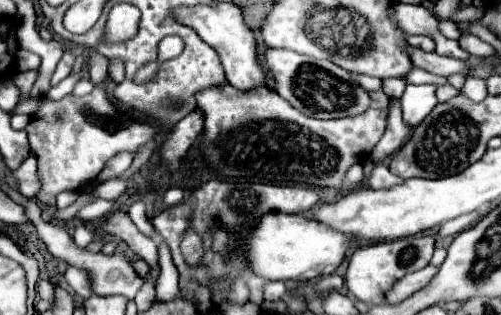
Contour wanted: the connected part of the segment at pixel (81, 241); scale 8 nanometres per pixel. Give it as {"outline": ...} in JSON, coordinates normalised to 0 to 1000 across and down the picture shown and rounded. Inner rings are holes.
{"outline":[[[152,695],[152,727],[148,727],[148,771],[156,778],[156,784],[172,784],[176,771],[184,771],[188,765],[188,733],[176,733],[156,695]]]}

